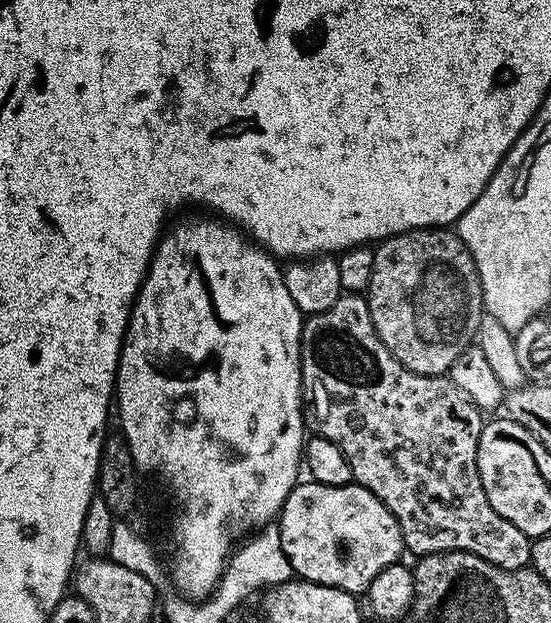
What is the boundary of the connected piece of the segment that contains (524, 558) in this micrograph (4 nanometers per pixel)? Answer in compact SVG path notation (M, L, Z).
M343 292L340 297L326 311L311 313L302 322L302 380L308 390L308 397L314 400L314 417L318 421L326 420L325 432L332 443L340 447L350 464L350 476L357 484L366 488L369 493L376 495L384 507L396 519L396 523L402 532L402 544L415 555L429 555L431 553L475 553L480 559L492 563L501 569L524 569L530 565L530 547L532 538L524 535L520 527L508 523L488 503L488 495L482 486L482 480L478 474L476 455L478 454L478 436L482 430L479 422L469 421L466 417L458 417L457 392L452 391L452 385L445 376L422 376L406 370L399 363L390 349L384 345L373 326L372 315L369 314L369 303L361 292Z

